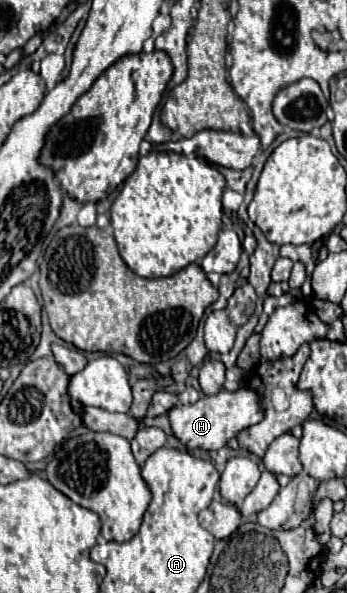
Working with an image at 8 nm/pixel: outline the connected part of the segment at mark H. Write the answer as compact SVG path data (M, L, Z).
M221 389L215 395L205 395L193 405L175 405L167 415L171 423L173 435L189 449L205 449L205 451L217 451L227 445L231 437L235 437L239 431L247 429L253 423L259 423L263 419L263 413L259 409L261 399L255 391L239 389L239 391L225 391Z

